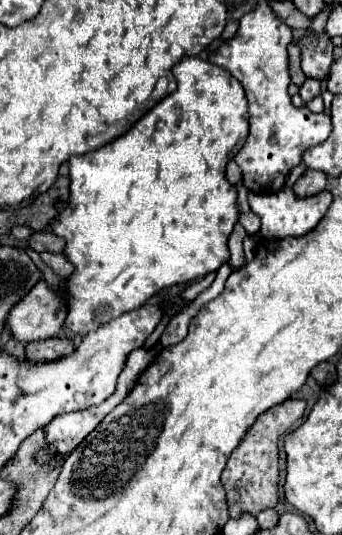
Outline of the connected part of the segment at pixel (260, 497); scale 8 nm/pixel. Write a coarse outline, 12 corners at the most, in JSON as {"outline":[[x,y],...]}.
{"outline":[[303,400],[267,410],[223,470],[231,518],[279,502],[277,442]]}

